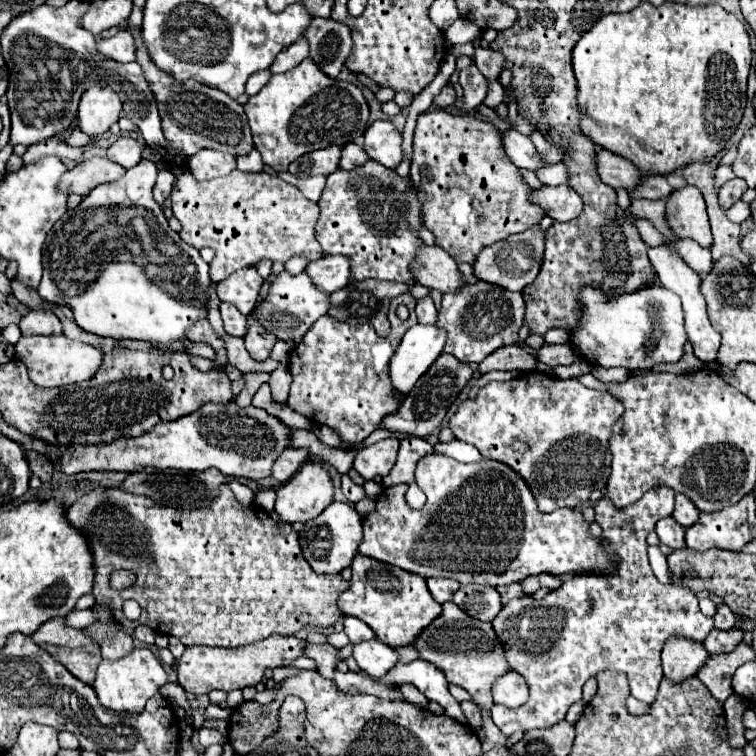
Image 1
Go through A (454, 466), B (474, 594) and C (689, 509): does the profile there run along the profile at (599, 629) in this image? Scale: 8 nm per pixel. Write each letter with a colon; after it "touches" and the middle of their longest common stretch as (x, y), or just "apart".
A: touches (600, 573)
B: touches (498, 612)
C: touches (673, 503)

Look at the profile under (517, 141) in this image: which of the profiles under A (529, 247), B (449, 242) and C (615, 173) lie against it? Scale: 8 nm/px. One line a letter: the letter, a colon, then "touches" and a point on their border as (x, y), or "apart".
A: apart
B: touches (508, 155)
C: apart

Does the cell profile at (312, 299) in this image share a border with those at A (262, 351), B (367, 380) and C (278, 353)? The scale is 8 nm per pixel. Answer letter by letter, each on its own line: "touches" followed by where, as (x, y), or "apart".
A: touches (264, 326)
B: touches (309, 328)
C: touches (285, 342)

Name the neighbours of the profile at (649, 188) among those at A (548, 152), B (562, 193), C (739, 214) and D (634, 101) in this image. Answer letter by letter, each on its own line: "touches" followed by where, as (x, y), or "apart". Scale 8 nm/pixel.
A: apart
B: apart
C: apart
D: touches (655, 173)

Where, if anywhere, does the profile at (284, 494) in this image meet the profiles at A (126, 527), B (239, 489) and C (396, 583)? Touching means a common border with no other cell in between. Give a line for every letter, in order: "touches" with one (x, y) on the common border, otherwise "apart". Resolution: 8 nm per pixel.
A: touches (285, 521)
B: apart
C: apart

